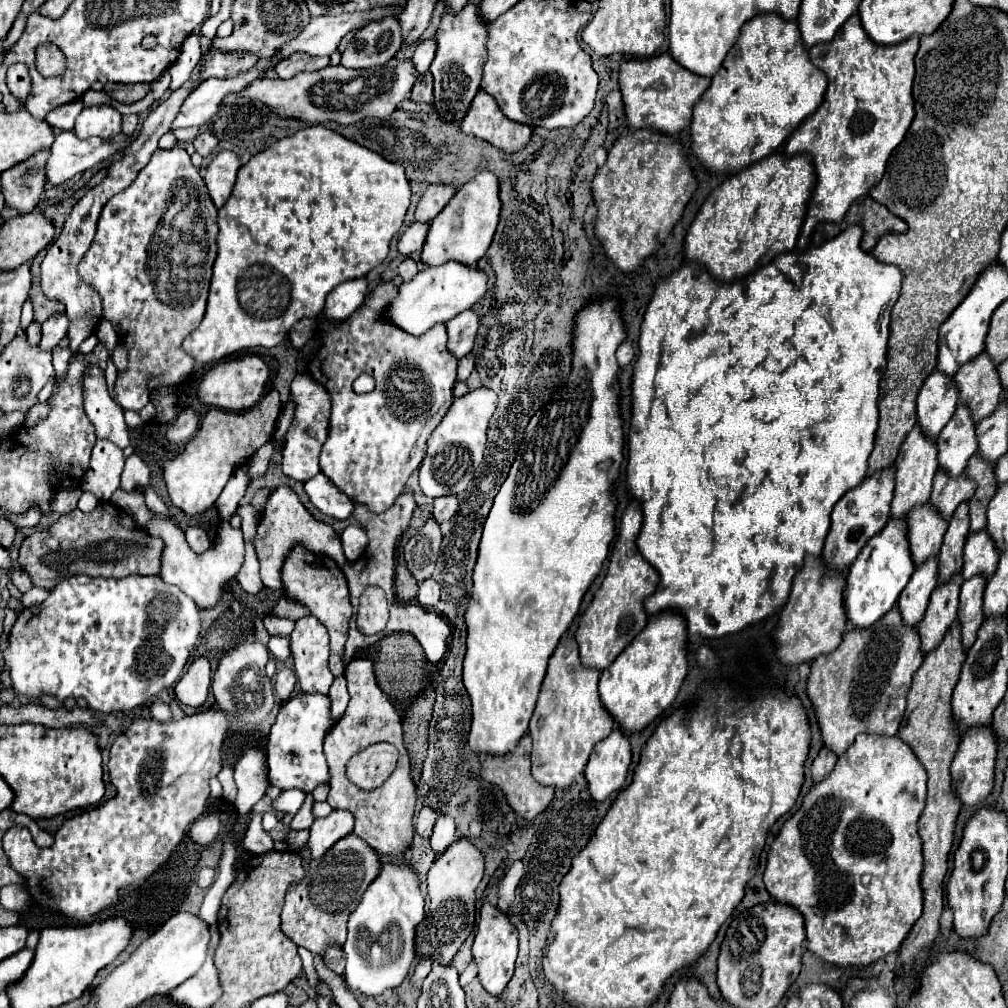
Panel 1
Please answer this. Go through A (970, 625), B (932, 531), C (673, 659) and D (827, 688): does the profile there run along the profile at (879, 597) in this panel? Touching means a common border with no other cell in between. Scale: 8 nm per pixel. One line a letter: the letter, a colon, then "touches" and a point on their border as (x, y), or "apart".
A: apart
B: touches (907, 545)
C: apart
D: touches (876, 623)

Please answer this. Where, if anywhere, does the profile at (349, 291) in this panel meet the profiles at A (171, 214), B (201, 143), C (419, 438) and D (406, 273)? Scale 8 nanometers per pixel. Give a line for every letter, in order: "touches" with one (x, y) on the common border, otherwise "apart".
A: apart
B: apart
C: touches (347, 316)
D: apart

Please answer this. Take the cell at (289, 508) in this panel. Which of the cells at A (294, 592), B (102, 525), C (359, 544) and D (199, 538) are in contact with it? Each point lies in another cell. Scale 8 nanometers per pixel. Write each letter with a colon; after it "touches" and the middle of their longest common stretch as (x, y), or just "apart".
A: touches (311, 551)
B: apart
C: touches (342, 548)
D: apart

